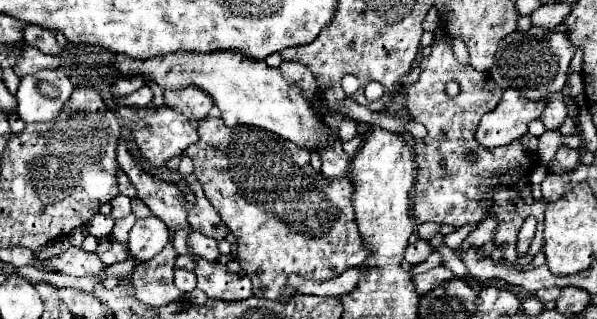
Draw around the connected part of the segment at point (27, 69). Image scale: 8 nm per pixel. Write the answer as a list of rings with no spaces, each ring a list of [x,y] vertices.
[[[26,46],[18,58],[18,64],[16,64],[16,74],[22,78],[22,76],[28,76],[28,74],[36,74],[40,70],[54,70],[54,68],[60,68],[60,58],[58,56],[46,56],[42,54],[38,48],[30,48]]]

